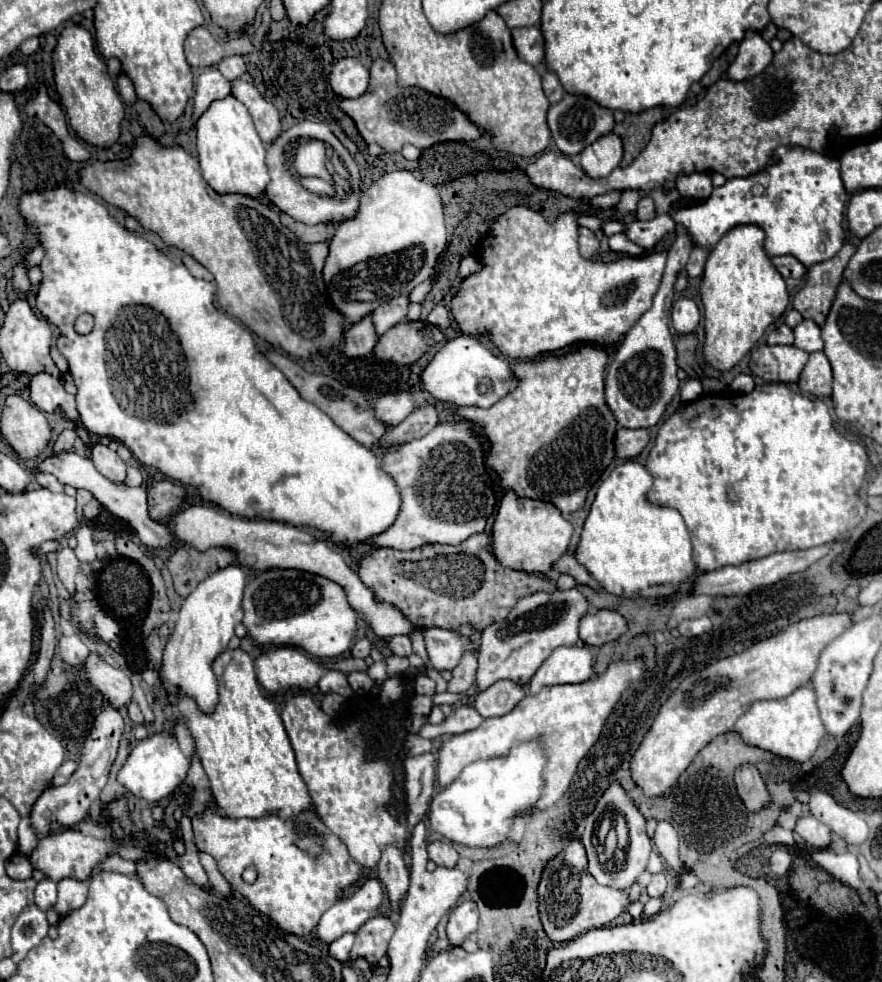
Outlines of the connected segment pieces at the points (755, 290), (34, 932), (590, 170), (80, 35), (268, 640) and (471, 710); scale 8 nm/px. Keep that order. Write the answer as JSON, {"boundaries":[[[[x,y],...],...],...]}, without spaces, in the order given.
{"boundaries":[[[[739,225],[721,237],[709,253],[701,277],[701,301],[705,307],[705,363],[719,369],[733,369],[761,339],[765,329],[781,317],[789,303],[783,277],[763,251],[765,233],[755,225]]],[[[35,903],[29,905],[11,927],[11,959],[19,963],[19,959],[23,959],[23,955],[27,955],[31,947],[35,947],[35,943],[41,943],[41,939],[47,937],[47,929],[49,923],[45,913]]],[[[615,133],[603,135],[603,139],[597,139],[595,143],[591,143],[591,147],[585,147],[581,151],[581,167],[589,177],[603,179],[615,167],[619,167],[621,155],[623,155],[621,139]]],[[[71,25],[61,31],[53,51],[55,83],[61,101],[67,109],[73,131],[87,143],[97,147],[113,145],[119,139],[119,123],[123,119],[123,101],[115,89],[115,81],[107,73],[107,65],[97,57],[93,35],[81,27]]],[[[269,569],[245,587],[243,625],[259,645],[299,647],[317,659],[341,657],[355,639],[357,613],[335,581],[295,569]]],[[[461,705],[441,725],[425,725],[419,731],[419,735],[425,739],[435,739],[439,735],[459,735],[459,733],[479,727],[481,723],[483,723],[483,717],[475,711],[475,707]]]]}

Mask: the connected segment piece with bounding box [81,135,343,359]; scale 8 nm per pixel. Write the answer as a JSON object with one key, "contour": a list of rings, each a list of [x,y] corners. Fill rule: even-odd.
{"contour":[[[139,135],[135,137],[131,155],[127,159],[87,165],[81,171],[81,183],[107,203],[117,205],[139,219],[145,229],[161,235],[167,245],[189,253],[203,267],[207,267],[217,283],[219,307],[237,317],[261,339],[301,359],[307,359],[317,349],[339,347],[343,337],[343,317],[327,303],[329,299],[321,277],[329,251],[327,243],[297,241],[295,233],[281,225],[279,213],[263,205],[259,199],[241,193],[221,195],[211,191],[201,177],[199,161],[181,145],[167,147],[151,135]]]}

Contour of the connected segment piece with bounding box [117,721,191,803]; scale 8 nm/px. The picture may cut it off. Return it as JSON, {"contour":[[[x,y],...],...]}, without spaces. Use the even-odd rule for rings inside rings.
{"contour":[[[169,721],[165,725],[163,733],[139,741],[117,773],[117,781],[123,787],[127,787],[127,791],[133,793],[137,799],[145,799],[147,803],[157,803],[157,801],[165,799],[167,795],[171,795],[185,781],[189,765],[191,765],[187,761],[187,757],[181,753],[175,737],[171,735],[171,727],[173,727],[173,723]]]}

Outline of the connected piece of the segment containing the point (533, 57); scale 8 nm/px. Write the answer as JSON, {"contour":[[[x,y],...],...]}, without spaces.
{"contour":[[[519,27],[519,29],[511,29],[511,37],[513,37],[513,45],[515,51],[519,55],[519,59],[523,59],[529,65],[541,65],[543,57],[545,57],[545,39],[539,27]]]}

